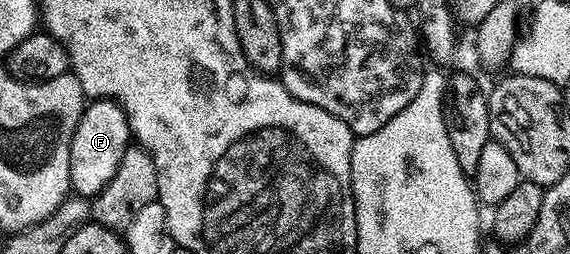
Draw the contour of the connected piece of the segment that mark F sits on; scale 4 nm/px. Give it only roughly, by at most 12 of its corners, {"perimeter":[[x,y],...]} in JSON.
{"perimeter":[[86,104],[70,146],[73,194],[98,195],[131,146],[122,106]]}

